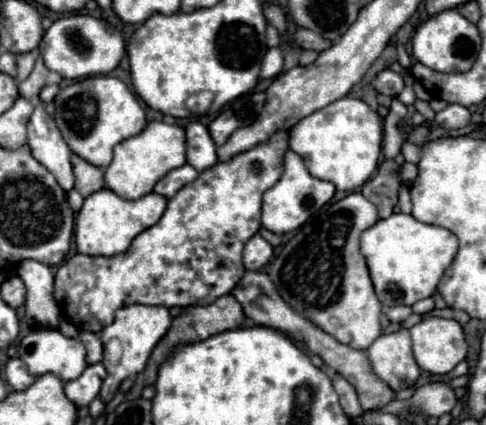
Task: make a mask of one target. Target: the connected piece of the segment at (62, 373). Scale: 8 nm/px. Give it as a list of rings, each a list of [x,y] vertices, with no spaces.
[[[37,327],[33,329],[19,345],[17,349],[19,357],[27,363],[29,367],[29,373],[39,377],[43,373],[55,373],[57,377],[61,377],[63,381],[71,381],[71,379],[77,379],[83,369],[87,369],[87,349],[85,345],[75,339],[75,337],[65,337],[59,329],[51,329],[51,327]]]

